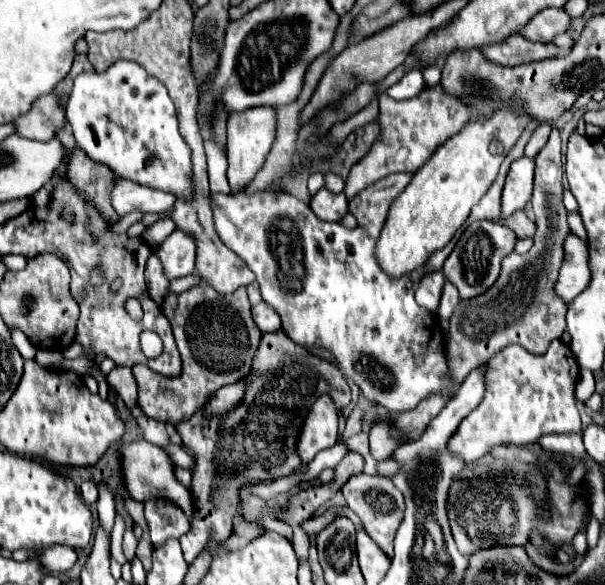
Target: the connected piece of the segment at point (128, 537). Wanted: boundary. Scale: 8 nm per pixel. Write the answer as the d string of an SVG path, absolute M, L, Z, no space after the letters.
M130 527L130 529L126 529L126 533L124 533L124 555L126 555L128 561L134 559L136 547L138 547L138 539L134 537L134 531L132 531L132 527Z

